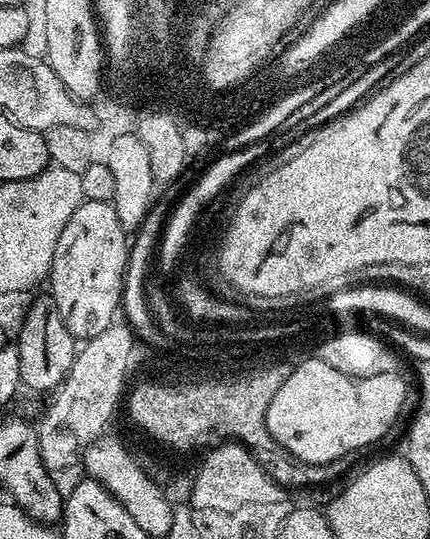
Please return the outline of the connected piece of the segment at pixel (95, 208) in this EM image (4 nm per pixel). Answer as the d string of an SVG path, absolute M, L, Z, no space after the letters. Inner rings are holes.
M84 199L56 242L48 275L49 295L66 328L79 341L108 330L123 303L123 280L128 253L128 232L120 226L110 200Z

